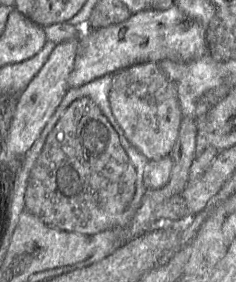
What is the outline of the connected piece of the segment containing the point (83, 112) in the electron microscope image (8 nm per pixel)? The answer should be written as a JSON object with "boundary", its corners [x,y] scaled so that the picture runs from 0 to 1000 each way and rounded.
{"boundary":[[[373,344],[309,358],[263,404],[220,465],[203,475],[186,518],[136,592],[106,674],[106,738],[169,773],[191,794],[288,823],[322,823],[390,837],[487,801],[534,801],[572,759],[564,745],[564,695],[576,674],[576,603],[538,543],[508,511],[504,482],[453,415],[411,369]]]}

